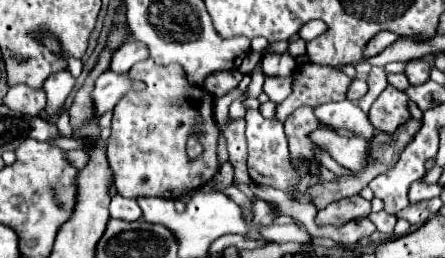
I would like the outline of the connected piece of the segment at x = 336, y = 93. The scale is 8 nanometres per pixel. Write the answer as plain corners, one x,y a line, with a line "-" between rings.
303,62
295,68
293,92
281,104
277,104
275,118
279,122
285,122
287,116
303,104
317,106
317,104
325,104
325,102
345,100
347,88
351,82
353,82
353,78
345,76
341,70
325,68
325,66
313,64
313,62

